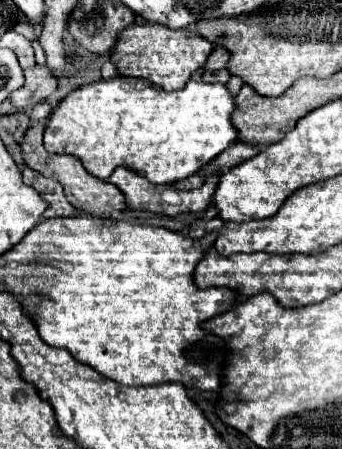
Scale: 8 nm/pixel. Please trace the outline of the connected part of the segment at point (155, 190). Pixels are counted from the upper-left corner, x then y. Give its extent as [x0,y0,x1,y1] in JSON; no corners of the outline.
[108,168,216,216]

